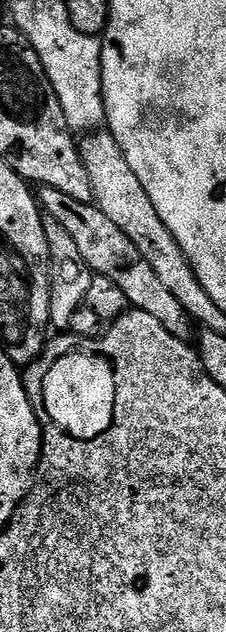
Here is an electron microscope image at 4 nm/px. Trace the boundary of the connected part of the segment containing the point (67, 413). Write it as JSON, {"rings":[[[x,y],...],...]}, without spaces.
{"rings":[[[73,351],[53,361],[43,381],[43,410],[45,416],[52,418],[72,438],[89,441],[112,426],[117,384],[111,361],[92,351],[80,352]]]}

